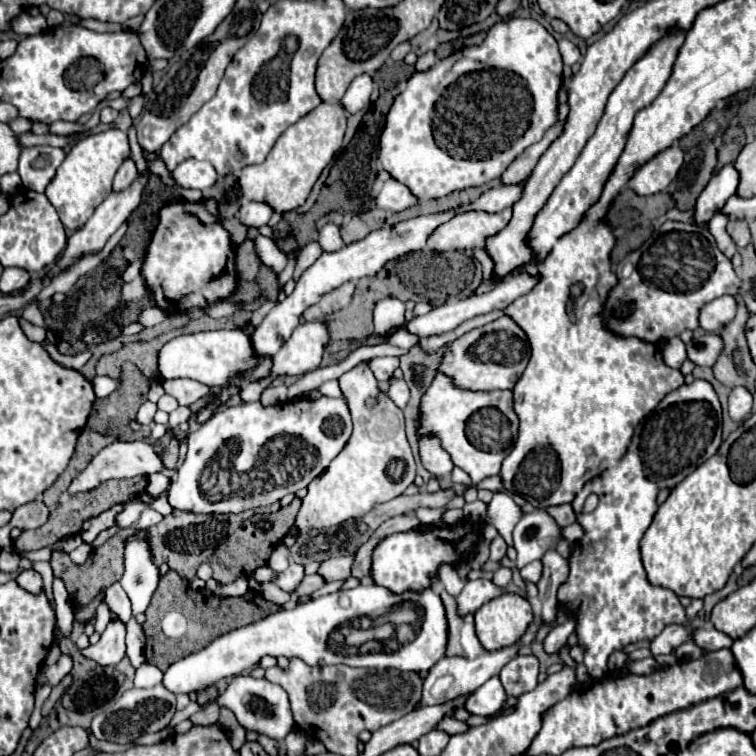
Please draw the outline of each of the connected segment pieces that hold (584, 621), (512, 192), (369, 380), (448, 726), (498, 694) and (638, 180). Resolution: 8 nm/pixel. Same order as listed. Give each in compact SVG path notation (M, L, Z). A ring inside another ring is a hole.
M693 380L691 384L683 384L681 388L669 392L669 394L661 400L661 404L659 404L649 416L645 416L645 420L641 420L641 424L635 428L635 434L633 434L631 444L629 444L627 452L623 454L623 458L621 458L615 466L609 466L603 474L599 474L599 476L595 476L593 480L589 480L589 482L581 488L581 492L577 492L577 496L573 498L571 506L573 506L573 510L575 510L575 514L577 514L577 522L583 526L585 534L583 534L583 538L581 538L579 542L575 542L575 546L573 546L573 550L571 550L571 556L569 556L569 576L567 576L567 580L559 586L559 590L557 590L557 600L559 600L559 604L561 604L561 606L575 618L575 622L577 622L577 626L575 626L577 644L583 648L583 664L587 666L587 670L589 670L589 674L591 674L593 678L601 678L601 676L607 672L607 658L609 658L615 650L623 650L625 646L637 644L637 642L643 642L643 640L653 640L653 638L659 636L659 632L661 632L665 626L669 626L669 624L689 626L689 618L685 616L685 606L679 602L679 596L677 596L673 590L663 588L663 586L655 586L655 584L651 584L651 582L647 580L645 570L643 570L643 564L641 564L639 542L641 542L645 530L649 528L649 524L651 524L651 520L653 520L653 516L655 516L655 512L657 512L657 502L655 502L657 492L663 490L663 488L675 488L675 486L677 486L685 476L689 476L701 462L705 462L707 458L711 458L711 456L719 450L719 446L721 446L721 422L723 422L721 402L719 402L719 396L717 396L715 388L713 388L707 380ZM591 492L595 492L595 494L599 496L599 504L597 504L597 508L595 508L593 512L583 512L585 500L587 500L587 496L589 496Z
M515 184L515 186L499 186L493 190L487 190L479 200L475 200L469 206L463 206L461 210L485 210L485 212L499 212L503 208L513 206L515 200L519 200L521 196L521 188L523 184Z
M363 362L363 364L355 366L353 370L345 372L339 378L339 386L341 386L343 398L349 406L351 418L353 418L353 434L351 434L349 442L345 444L345 448L339 452L339 456L329 464L329 468L325 472L321 472L321 476L317 476L317 480L313 480L307 486L307 496L303 498L301 508L297 512L297 520L295 520L295 524L299 526L301 532L307 532L309 528L317 528L317 530L331 528L331 526L337 526L349 518L363 516L373 508L373 504L387 502L391 498L401 496L403 490L407 486L411 486L413 478L415 478L415 460L413 460L413 452L409 448L409 442L405 438L403 412L379 388L379 382L375 380L375 376L367 368L367 364Z
M447 716L447 718L443 718L437 724L437 730L443 730L447 734L459 734L459 732L465 732L467 730L467 724L465 722L457 722L453 716Z
M493 676L493 680L487 680L481 688L477 688L477 692L469 694L467 702L465 702L465 710L469 714L479 714L479 716L491 716L497 714L505 702L505 690L499 682L497 676Z
M671 146L643 164L629 180L629 188L633 188L637 194L657 194L673 182L681 166L683 150L679 146Z

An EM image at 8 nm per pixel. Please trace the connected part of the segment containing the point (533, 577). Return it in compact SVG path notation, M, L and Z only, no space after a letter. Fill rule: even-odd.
M535 560L533 564L527 564L527 566L521 570L521 578L535 584L535 582L541 578L541 562Z

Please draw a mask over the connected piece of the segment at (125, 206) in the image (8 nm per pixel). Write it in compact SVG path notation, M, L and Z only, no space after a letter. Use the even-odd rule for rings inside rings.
M149 170L137 174L137 180L133 180L133 184L131 184L129 188L125 188L125 192L111 192L111 194L95 208L95 212L93 212L93 216L87 220L87 224L85 224L83 228L79 228L79 230L67 240L67 248L65 248L63 256L61 256L59 262L51 268L51 272L53 272L55 276L57 276L63 268L71 266L71 264L75 262L75 258L79 258L81 254L93 254L93 252L97 252L97 250L101 250L101 248L105 246L105 242L109 240L109 236L111 236L111 234L133 214L133 210L141 204L141 196L143 196L143 190L145 190L145 186L147 186L147 182L149 182L149 176L151 176Z

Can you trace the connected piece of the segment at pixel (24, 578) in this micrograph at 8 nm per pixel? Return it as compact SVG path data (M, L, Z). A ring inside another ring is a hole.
M23 570L19 576L17 576L17 584L21 588L25 588L27 592L39 592L43 588L43 582L41 582L41 576L39 572L35 570Z

